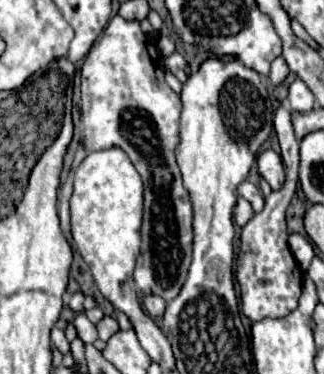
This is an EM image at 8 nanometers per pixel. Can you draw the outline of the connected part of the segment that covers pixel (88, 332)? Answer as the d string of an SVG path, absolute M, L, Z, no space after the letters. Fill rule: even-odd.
M78 314L74 318L74 326L78 330L78 336L84 344L92 344L94 340L98 340L98 332L96 332L96 326L84 316L84 314Z

